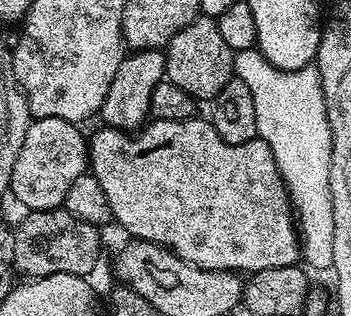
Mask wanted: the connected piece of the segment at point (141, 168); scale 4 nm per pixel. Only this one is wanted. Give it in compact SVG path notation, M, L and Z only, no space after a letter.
M194 118L183 122L153 120L134 132L120 132L117 128L101 126L98 127L99 130L94 136L88 137L89 168L93 177L99 182L99 186L103 186L103 194L107 194L107 206L111 206L115 224L118 224L126 232L126 237L158 244L160 248L174 252L180 260L193 264L196 268L252 274L259 270L271 270L275 266L297 264L302 259L299 229L289 198L289 191L286 190L283 178L279 174L275 154L271 154L271 146L267 146L267 142L263 142L260 138L248 140L242 144L228 144L223 142L223 138L219 138L219 134L213 129L212 123L208 119L201 119Z

